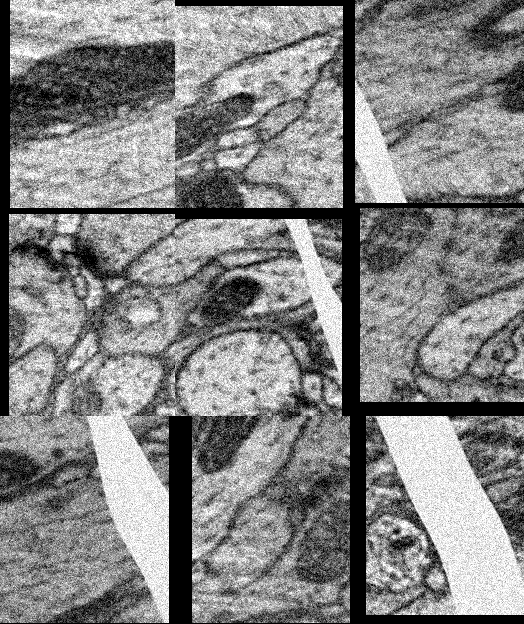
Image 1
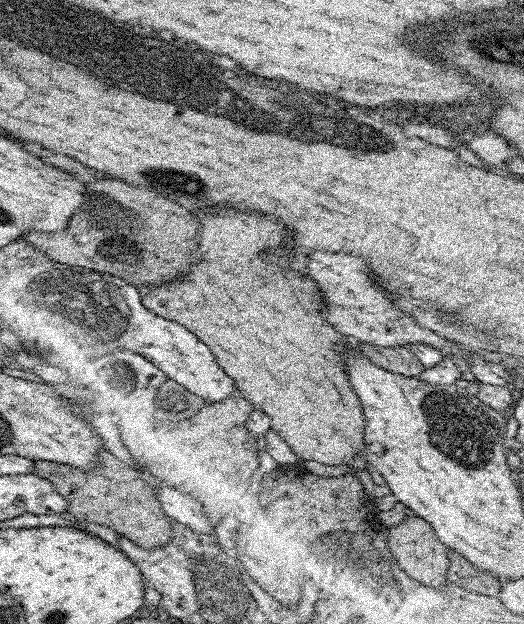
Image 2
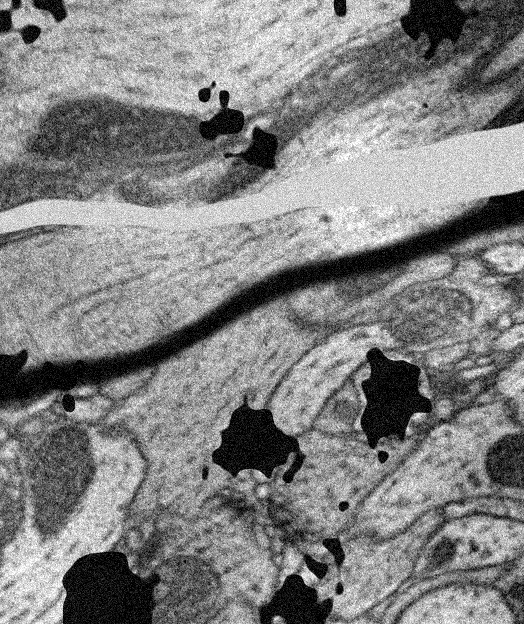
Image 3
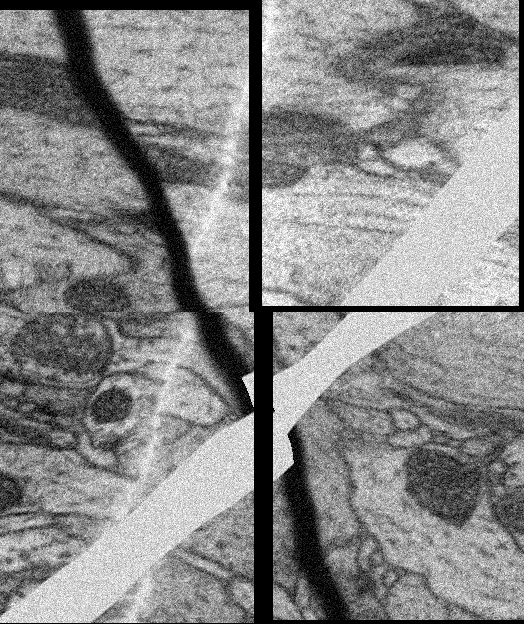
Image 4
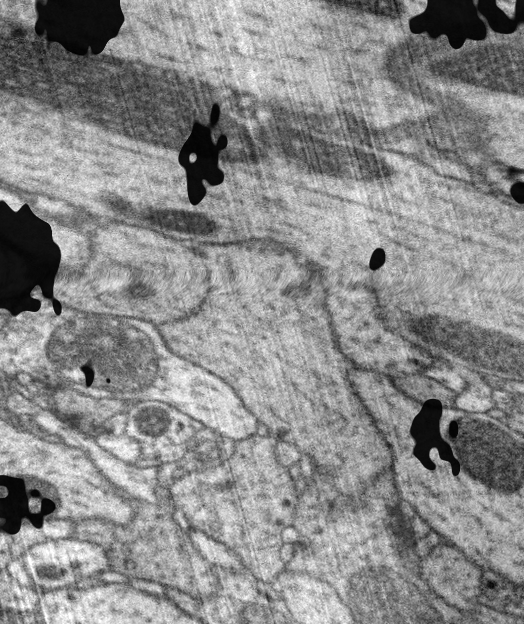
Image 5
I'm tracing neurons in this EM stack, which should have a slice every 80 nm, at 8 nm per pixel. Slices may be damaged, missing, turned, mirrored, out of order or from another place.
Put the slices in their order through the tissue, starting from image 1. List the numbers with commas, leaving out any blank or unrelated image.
1, 3, 4, 2, 5

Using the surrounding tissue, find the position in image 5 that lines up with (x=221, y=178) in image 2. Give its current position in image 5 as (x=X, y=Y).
(x=239, y=220)

